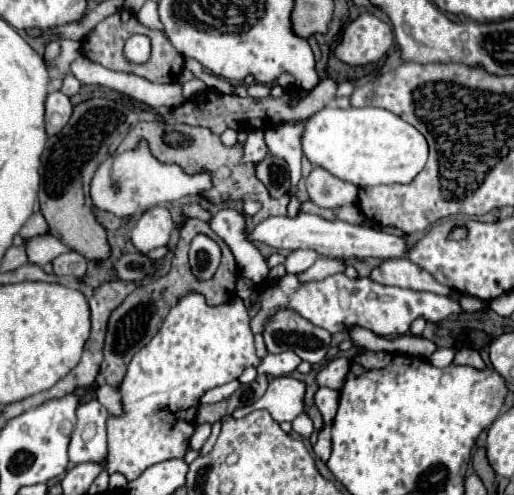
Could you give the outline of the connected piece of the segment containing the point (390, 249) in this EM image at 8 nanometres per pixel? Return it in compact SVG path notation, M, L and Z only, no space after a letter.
M299 213L295 219L289 217L269 217L263 223L255 227L253 233L249 233L251 241L267 243L275 249L313 249L319 255L333 257L333 259L345 259L345 257L375 257L375 259L395 259L405 257L409 251L407 237L391 235L381 229L371 229L363 225L349 225L345 221L325 221L311 213Z

